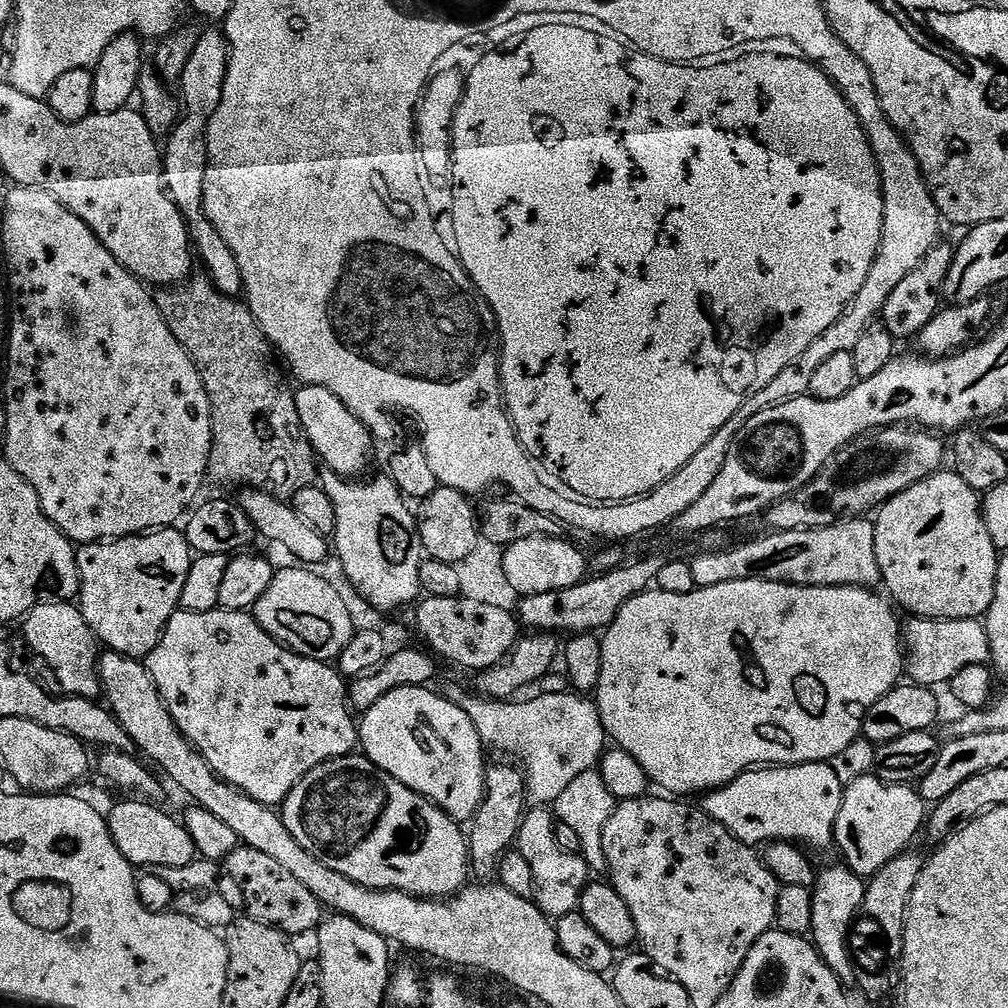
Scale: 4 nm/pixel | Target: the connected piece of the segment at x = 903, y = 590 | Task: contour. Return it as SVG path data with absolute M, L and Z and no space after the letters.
M955 470L935 472L887 500L874 523L880 579L901 609L926 620L983 617L994 598L998 553L984 525L981 497Z

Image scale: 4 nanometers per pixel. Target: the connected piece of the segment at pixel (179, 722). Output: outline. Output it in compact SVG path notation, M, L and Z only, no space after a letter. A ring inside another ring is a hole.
M178 610L170 618L158 646L146 658L148 673L154 678L160 697L170 710L178 730L200 751L202 758L218 773L227 784L233 784L239 792L245 792L250 798L269 806L283 805L284 800L294 790L294 786L310 770L328 760L336 760L340 756L351 756L358 748L358 720L350 703L350 684L340 675L339 667L323 660L311 660L291 652L283 644L279 644L269 632L256 620L255 615L248 612L185 612Z

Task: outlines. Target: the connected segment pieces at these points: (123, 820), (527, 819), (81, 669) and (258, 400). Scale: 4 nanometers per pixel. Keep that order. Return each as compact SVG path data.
M124 798L121 804L116 804L106 816L108 829L122 854L133 866L145 864L149 870L162 866L186 866L197 859L198 853L190 834L184 829L183 823L176 820L152 802L139 798Z
M533 807L525 811L520 822L520 832L516 835L515 847L530 862L536 887L535 903L549 918L559 918L577 911L584 888L590 882L590 869L583 856L562 850L555 837L557 821L547 807Z
M38 602L28 611L22 620L24 640L32 647L33 654L44 663L45 670L56 675L60 683L59 691L63 695L96 700L102 692L96 636L75 603L56 603L60 604Z
M196 275L157 291L155 297L166 326L170 326L174 338L178 338L195 362L212 407L212 453L208 455L207 475L220 484L240 484L244 488L259 488L277 498L294 498L298 490L306 490L317 483L318 457L298 418L293 389L288 389L274 349L247 303L220 293L207 275Z

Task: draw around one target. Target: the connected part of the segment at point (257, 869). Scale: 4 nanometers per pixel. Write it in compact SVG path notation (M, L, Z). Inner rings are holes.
M237 846L227 858L226 876L240 887L244 895L247 919L276 928L289 938L304 936L307 932L315 933L325 919L326 912L318 898L314 898L314 894L310 894L310 890L306 890L306 886L298 882L290 870L270 858L270 854L262 854L262 850Z

